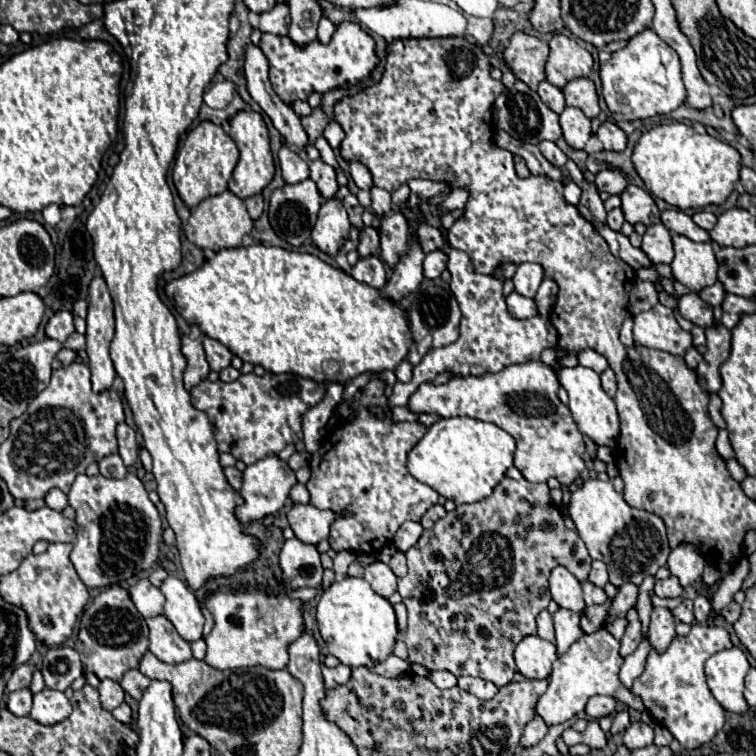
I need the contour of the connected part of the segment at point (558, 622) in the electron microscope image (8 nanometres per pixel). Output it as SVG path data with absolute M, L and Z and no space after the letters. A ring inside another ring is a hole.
M558 608L552 614L552 620L554 620L554 630L556 630L556 648L560 654L564 654L584 634L580 628L580 614Z

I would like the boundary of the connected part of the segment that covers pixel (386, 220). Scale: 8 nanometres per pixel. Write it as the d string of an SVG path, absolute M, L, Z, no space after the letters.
M392 210L386 216L380 216L380 246L382 246L382 260L392 268L400 260L400 254L408 250L408 238L410 238L410 224L404 218L402 212Z

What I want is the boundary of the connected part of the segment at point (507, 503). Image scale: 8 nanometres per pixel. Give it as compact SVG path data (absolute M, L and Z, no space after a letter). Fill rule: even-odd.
M504 478L488 498L484 498L480 502L456 506L454 512L448 512L444 518L436 520L432 528L428 528L428 530L422 532L420 540L410 550L406 550L406 558L408 558L408 574L404 578L398 578L398 594L402 596L402 602L404 602L406 610L408 610L408 628L402 634L402 640L408 646L408 660L426 666L430 672L432 670L448 670L454 676L468 676L470 674L470 676L476 676L476 678L482 678L482 680L490 680L498 688L500 686L506 686L512 680L514 672L516 672L516 664L514 664L514 656L512 656L516 644L524 636L536 634L534 618L550 602L550 594L548 594L548 574L550 574L550 570L556 568L556 566L564 566L578 580L586 580L588 570L590 570L590 564L592 564L592 558L590 558L590 554L588 554L582 538L578 536L576 530L568 530L566 528L560 510L550 500L550 488L548 488L548 484L532 484L532 482L524 480L524 478L522 480Z

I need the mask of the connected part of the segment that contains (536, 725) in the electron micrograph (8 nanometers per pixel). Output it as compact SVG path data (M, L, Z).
M536 716L536 718L526 726L524 736L522 736L522 740L520 740L520 746L524 746L524 748L536 746L536 744L546 736L546 732L548 732L546 722L544 722L540 716Z

